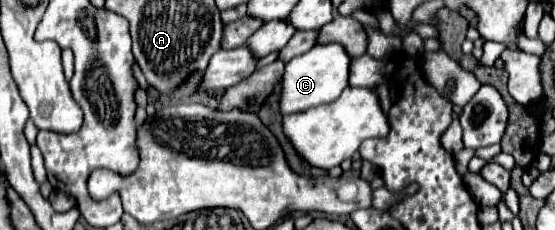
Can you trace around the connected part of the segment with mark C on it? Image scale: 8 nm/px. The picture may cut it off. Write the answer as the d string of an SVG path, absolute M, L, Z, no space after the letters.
M338 42L330 44L316 44L308 54L296 56L286 64L284 82L282 82L282 98L280 98L280 112L304 112L312 106L320 106L324 102L336 100L344 88L348 88L348 72L350 72L352 58L348 56L346 48Z

